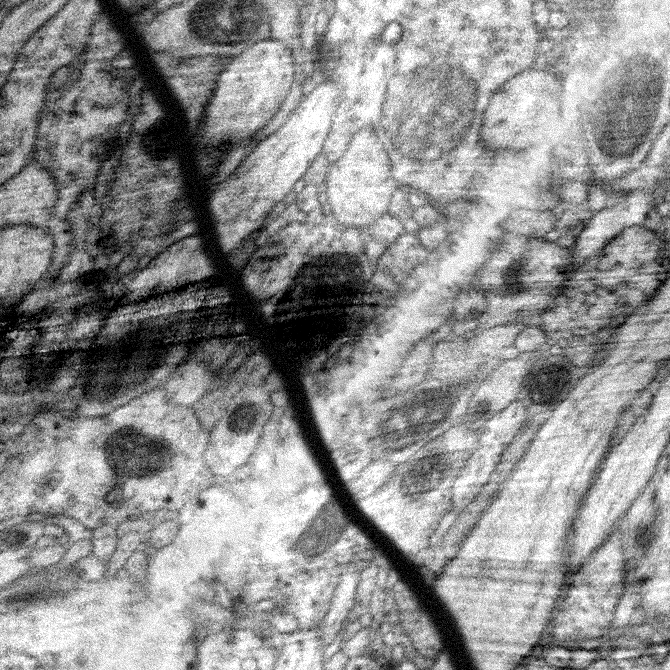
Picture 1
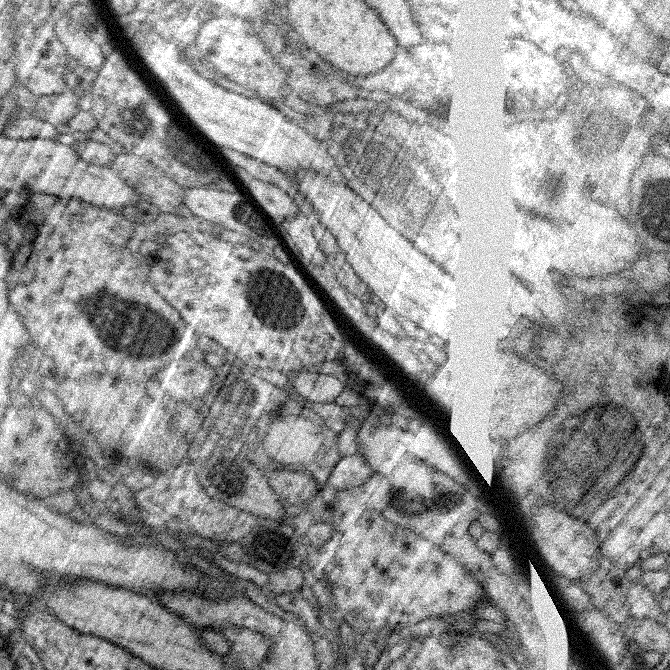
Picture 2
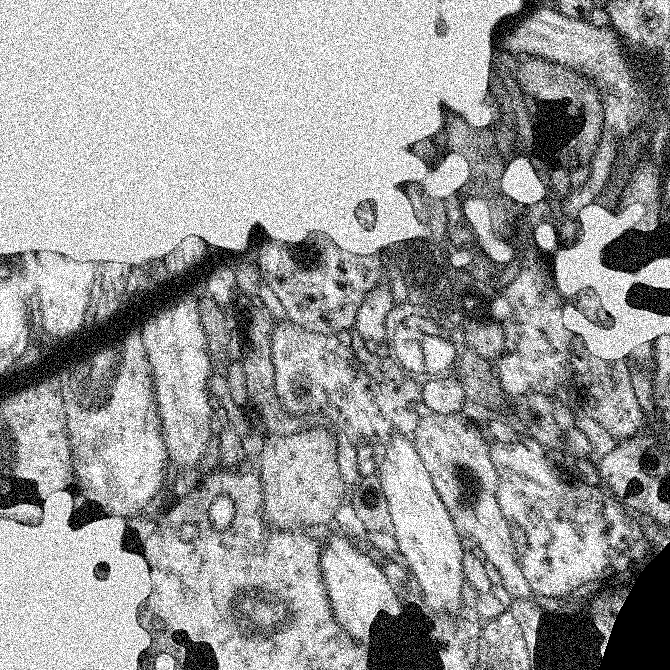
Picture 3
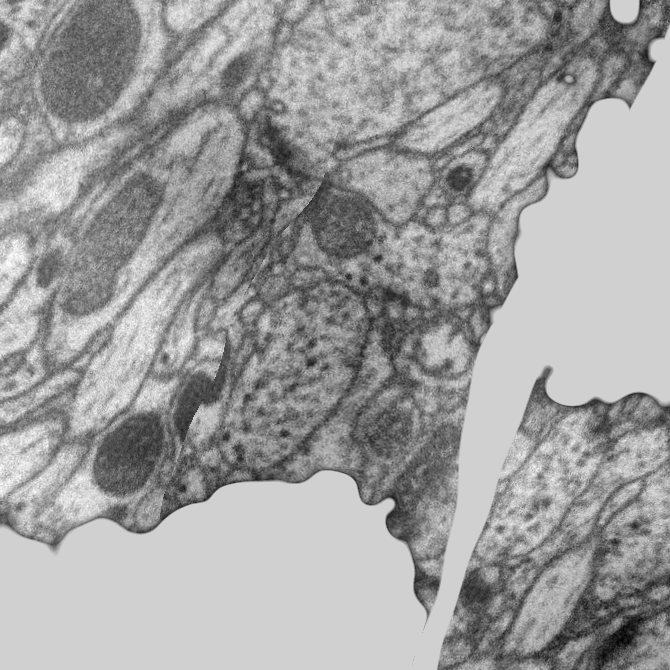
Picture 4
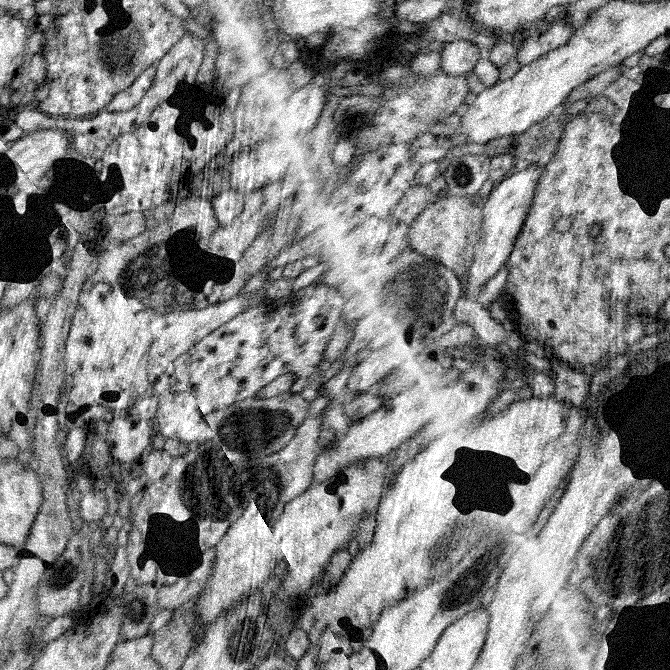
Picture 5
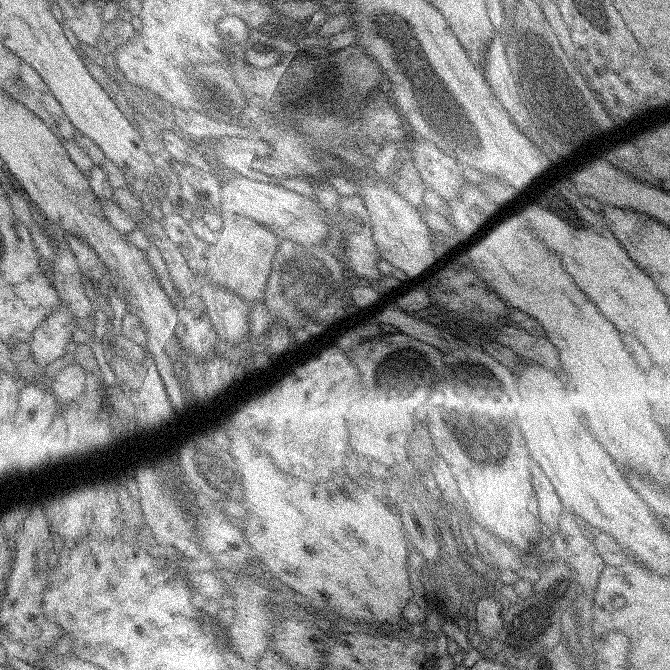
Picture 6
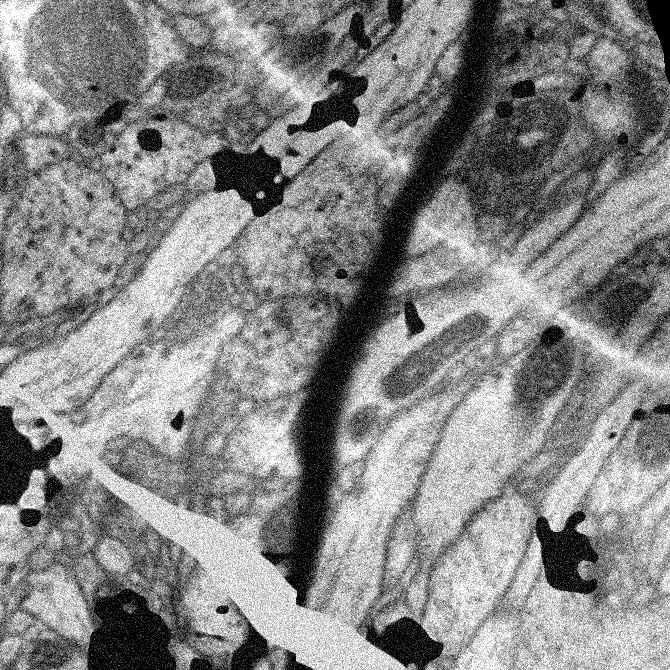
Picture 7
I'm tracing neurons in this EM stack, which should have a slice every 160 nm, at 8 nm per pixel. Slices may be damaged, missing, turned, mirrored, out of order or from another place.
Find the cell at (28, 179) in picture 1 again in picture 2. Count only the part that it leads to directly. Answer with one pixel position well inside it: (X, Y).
(390, 3)

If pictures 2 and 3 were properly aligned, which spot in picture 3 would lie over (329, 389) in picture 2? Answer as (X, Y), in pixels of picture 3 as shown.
(360, 335)

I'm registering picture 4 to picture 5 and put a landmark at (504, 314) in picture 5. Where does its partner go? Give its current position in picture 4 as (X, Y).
(311, 178)

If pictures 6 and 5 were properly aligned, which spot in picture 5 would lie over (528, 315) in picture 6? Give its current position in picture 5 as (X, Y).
(376, 516)

